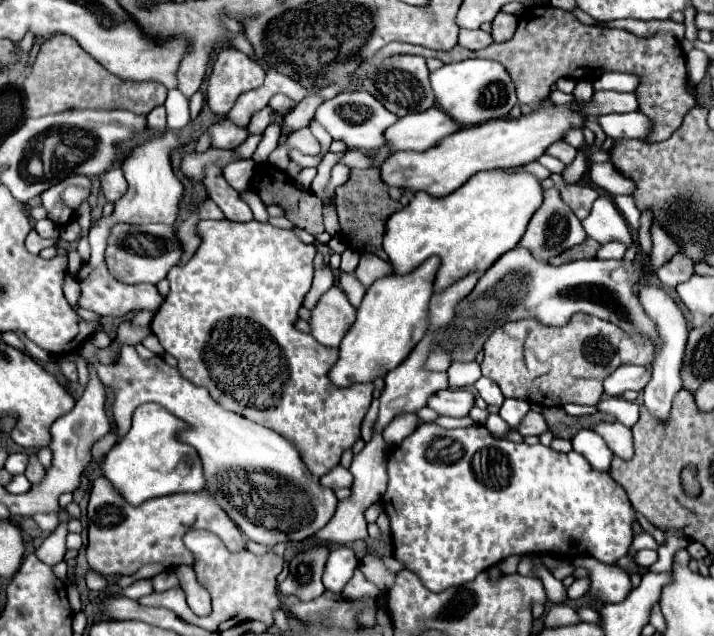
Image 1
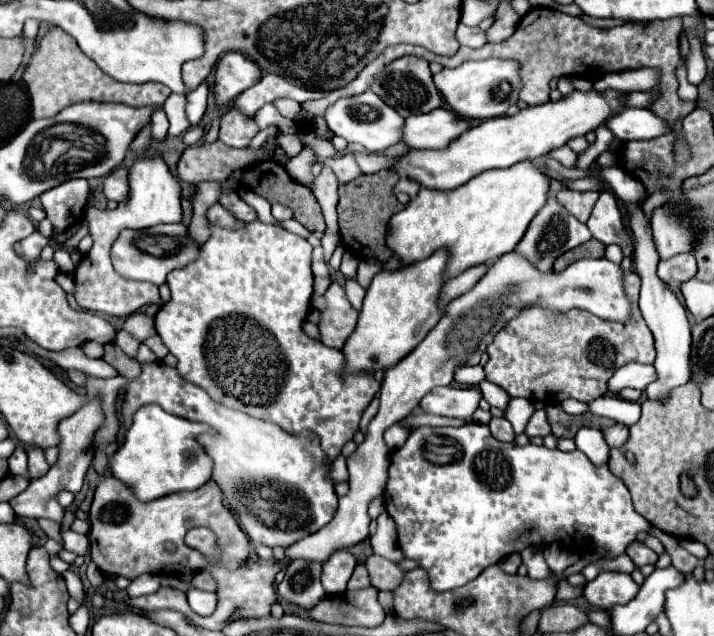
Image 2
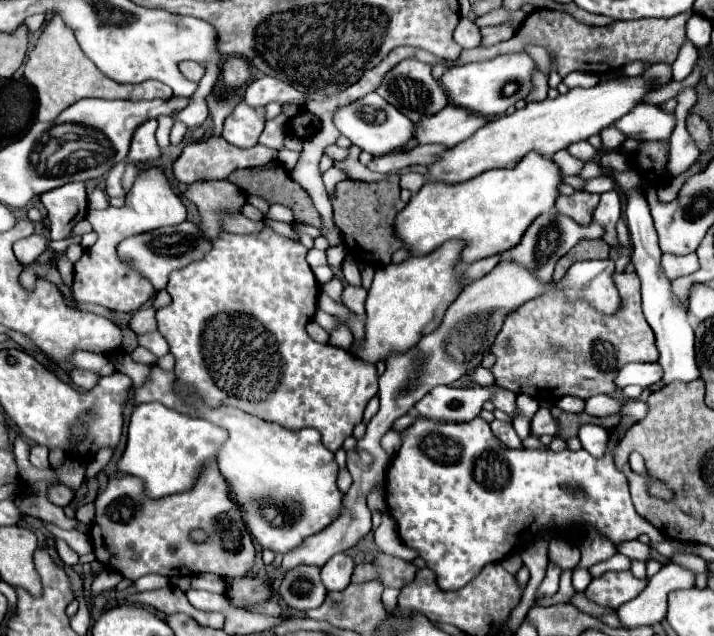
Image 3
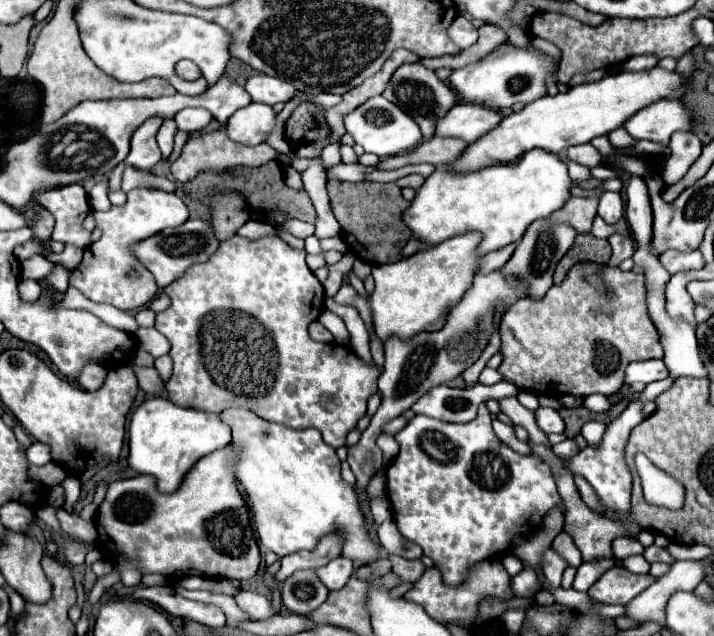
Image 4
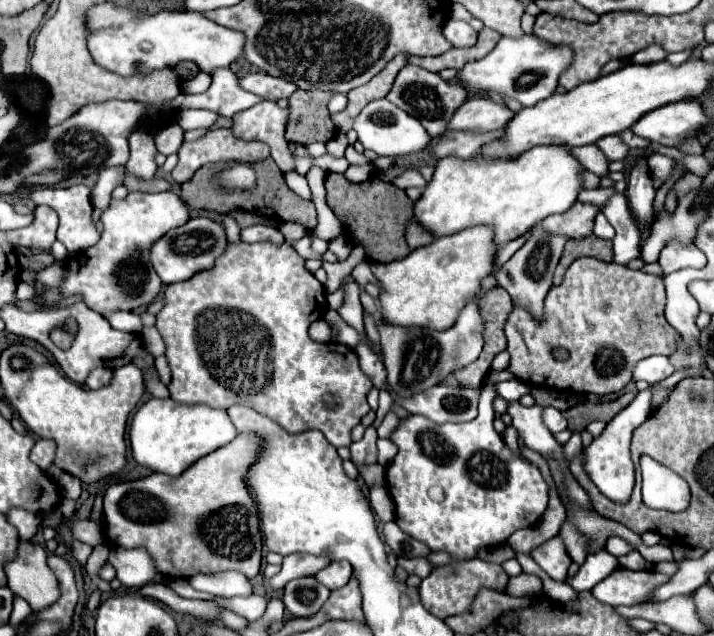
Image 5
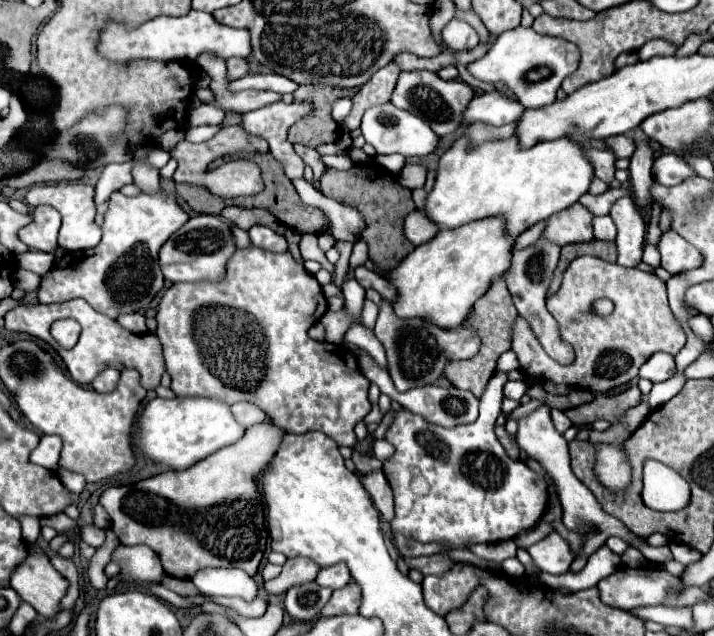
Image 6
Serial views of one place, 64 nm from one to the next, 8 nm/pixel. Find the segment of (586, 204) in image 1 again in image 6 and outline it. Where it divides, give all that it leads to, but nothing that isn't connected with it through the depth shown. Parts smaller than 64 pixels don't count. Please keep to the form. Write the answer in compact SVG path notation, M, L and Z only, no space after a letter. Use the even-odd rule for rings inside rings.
M576 202L574 206L548 218L544 238L558 246L592 240L592 214Z

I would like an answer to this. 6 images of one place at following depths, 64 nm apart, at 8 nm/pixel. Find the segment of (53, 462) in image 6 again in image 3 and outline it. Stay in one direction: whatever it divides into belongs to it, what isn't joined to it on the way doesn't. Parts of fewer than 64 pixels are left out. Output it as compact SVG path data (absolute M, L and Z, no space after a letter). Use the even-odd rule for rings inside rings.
M34 444L32 448L30 448L30 462L36 466L36 468L46 468L46 466L50 466L48 464L48 448L46 446L38 446L38 444Z

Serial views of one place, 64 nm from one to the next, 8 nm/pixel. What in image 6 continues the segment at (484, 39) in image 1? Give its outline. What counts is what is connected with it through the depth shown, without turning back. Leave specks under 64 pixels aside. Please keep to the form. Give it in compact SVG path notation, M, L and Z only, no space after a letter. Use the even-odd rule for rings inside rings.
M456 18L444 28L442 38L454 52L470 50L470 48L474 48L478 44L476 30L470 24L466 24L464 20L456 20Z

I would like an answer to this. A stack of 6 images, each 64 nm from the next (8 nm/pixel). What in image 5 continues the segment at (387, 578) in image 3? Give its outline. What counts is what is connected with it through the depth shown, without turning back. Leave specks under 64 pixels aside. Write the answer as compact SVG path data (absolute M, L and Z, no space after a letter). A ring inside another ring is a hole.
M398 558L398 564L408 574L418 574L420 578L426 578L434 570L434 566L426 558Z

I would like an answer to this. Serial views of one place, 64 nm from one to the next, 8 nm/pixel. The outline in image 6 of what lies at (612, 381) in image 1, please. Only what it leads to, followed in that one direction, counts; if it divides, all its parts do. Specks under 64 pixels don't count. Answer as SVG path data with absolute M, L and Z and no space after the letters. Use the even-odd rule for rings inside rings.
M656 352L644 366L640 368L640 378L648 378L650 382L664 382L670 376L674 376L674 356L668 356L666 352Z

